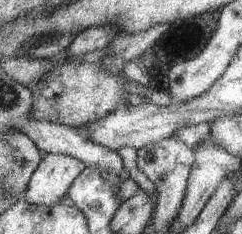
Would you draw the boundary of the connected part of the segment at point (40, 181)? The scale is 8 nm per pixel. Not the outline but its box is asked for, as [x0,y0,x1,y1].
[25,153,85,208]

